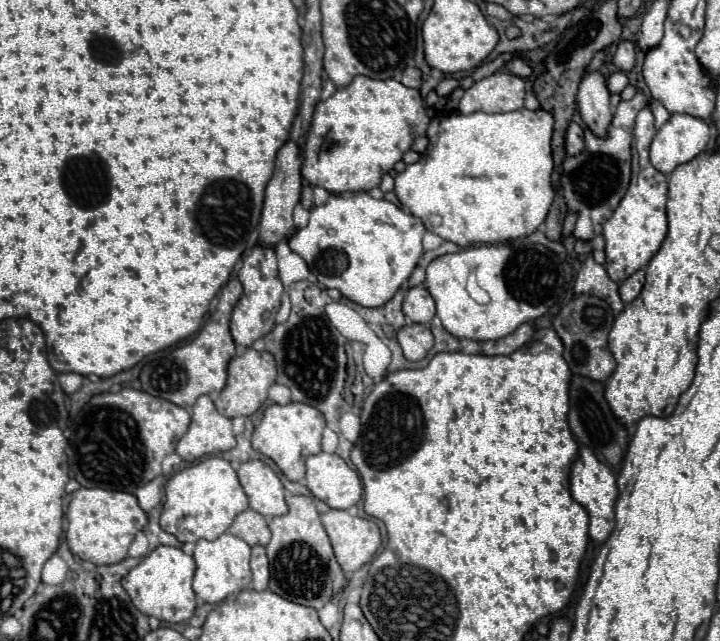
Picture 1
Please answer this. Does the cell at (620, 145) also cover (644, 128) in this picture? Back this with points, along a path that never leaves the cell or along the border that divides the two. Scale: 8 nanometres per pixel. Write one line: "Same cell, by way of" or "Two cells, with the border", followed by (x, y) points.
Two cells, with the border (604, 223), (608, 218), (612, 217), (619, 201), (622, 200), (628, 189), (631, 178), (634, 124), (640, 110), (649, 107)

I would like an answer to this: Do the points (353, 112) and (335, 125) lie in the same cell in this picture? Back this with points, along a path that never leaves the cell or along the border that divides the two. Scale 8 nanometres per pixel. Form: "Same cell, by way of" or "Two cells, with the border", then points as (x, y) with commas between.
Same cell, by way of (344, 118)

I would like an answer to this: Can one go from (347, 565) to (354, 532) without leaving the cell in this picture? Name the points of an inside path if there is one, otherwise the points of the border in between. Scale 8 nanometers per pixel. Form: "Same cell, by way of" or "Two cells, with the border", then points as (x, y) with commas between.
Same cell, by way of (349, 549)

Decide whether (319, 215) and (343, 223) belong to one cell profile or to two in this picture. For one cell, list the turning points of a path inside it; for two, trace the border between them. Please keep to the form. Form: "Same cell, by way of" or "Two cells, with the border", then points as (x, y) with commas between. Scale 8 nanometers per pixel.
Same cell, by way of (332, 218)

